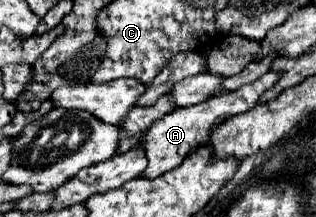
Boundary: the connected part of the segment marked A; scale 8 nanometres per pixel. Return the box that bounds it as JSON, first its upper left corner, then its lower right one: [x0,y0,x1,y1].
[139,72,279,178]

